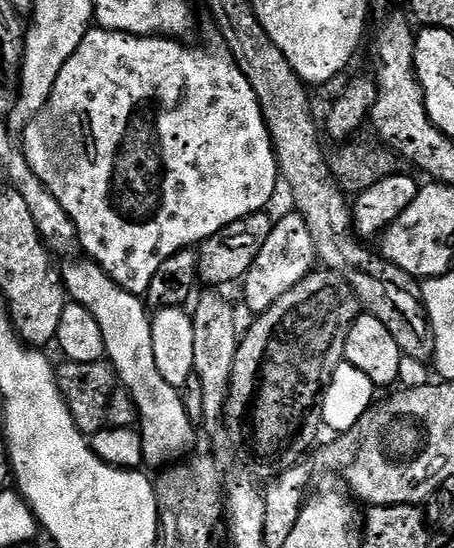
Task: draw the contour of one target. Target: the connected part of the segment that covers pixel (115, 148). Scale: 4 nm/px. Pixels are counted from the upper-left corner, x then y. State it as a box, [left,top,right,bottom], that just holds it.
[21,27,281,294]

